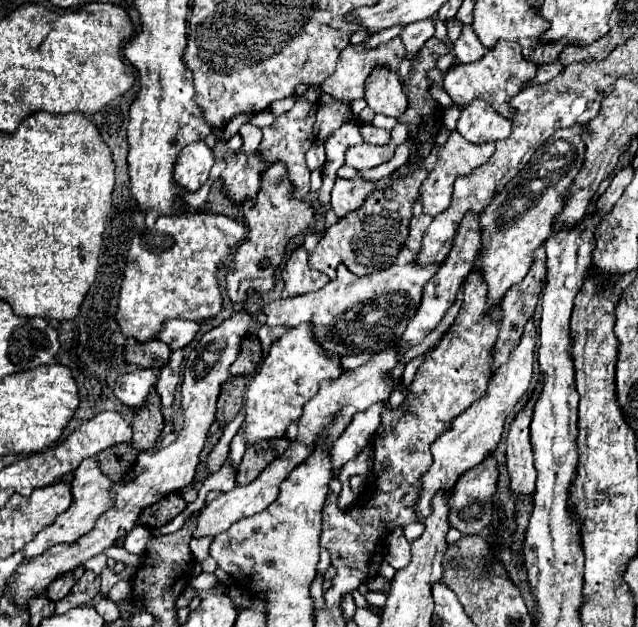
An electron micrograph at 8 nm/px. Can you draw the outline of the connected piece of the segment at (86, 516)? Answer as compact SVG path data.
M96 458L82 460L80 468L74 470L74 480L72 480L72 488L70 488L72 496L74 496L74 504L62 516L58 516L52 526L48 526L42 532L38 532L38 536L32 542L26 544L24 560L22 562L28 562L30 558L40 556L42 552L46 552L48 548L52 548L58 542L76 542L78 538L88 534L94 528L98 516L102 516L102 512L106 512L114 504L112 488L114 488L112 480L100 470L100 462Z

